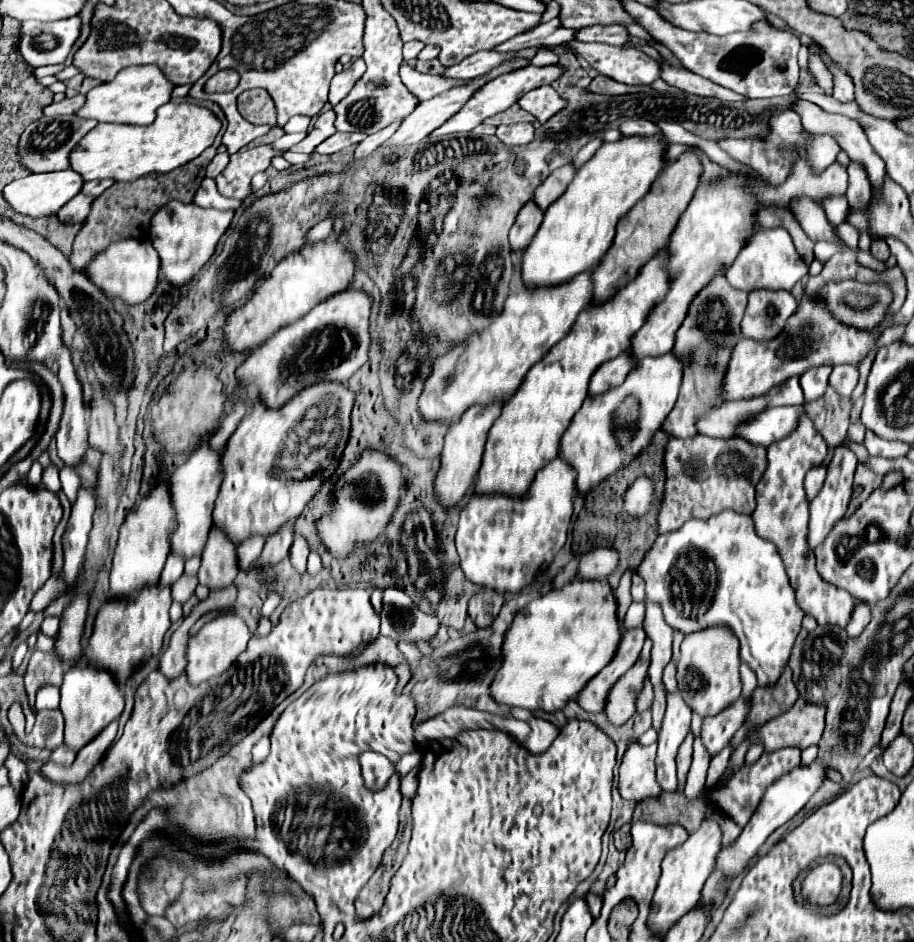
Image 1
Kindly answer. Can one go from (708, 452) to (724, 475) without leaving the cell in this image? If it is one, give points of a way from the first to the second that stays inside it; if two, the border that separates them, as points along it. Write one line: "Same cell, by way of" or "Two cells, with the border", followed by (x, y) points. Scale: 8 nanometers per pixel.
Same cell, by way of (717, 470)

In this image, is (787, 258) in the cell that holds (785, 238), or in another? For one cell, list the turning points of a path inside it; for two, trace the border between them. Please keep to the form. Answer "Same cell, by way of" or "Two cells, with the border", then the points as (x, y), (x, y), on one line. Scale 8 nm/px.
Same cell, by way of (775, 252)

